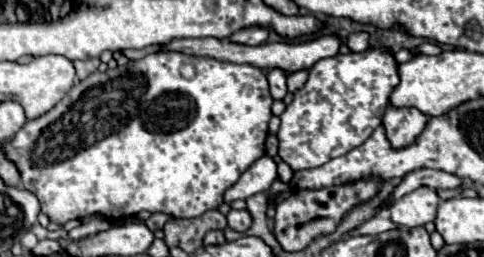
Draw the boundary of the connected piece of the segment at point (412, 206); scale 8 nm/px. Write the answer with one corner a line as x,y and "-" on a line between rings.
419,187
391,205
391,219
403,227
419,227
435,221
439,195
431,187

